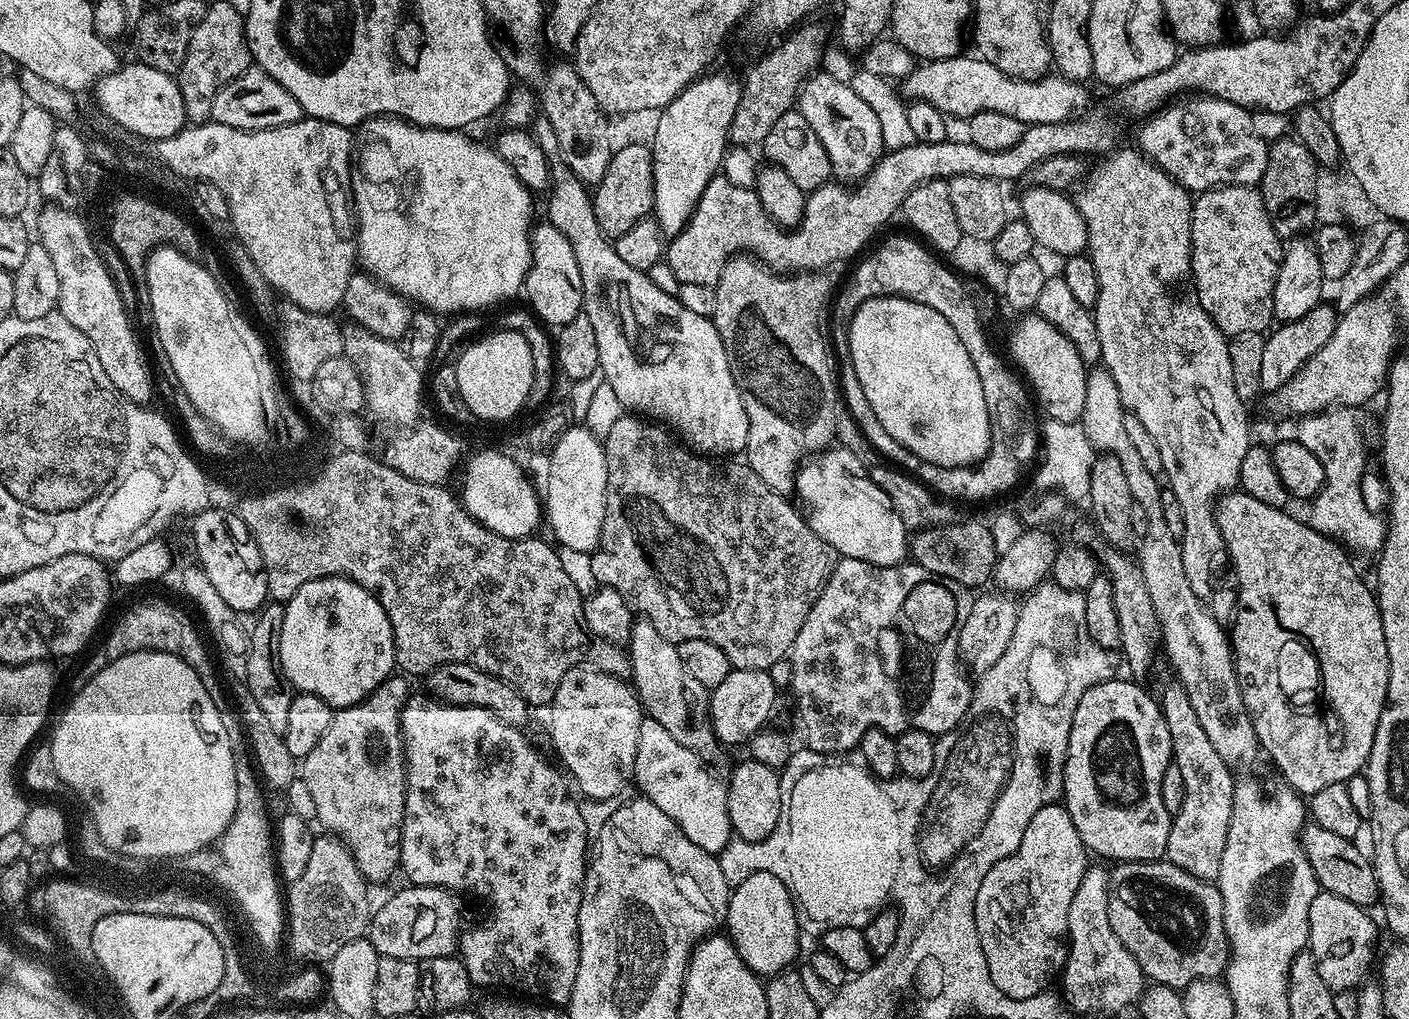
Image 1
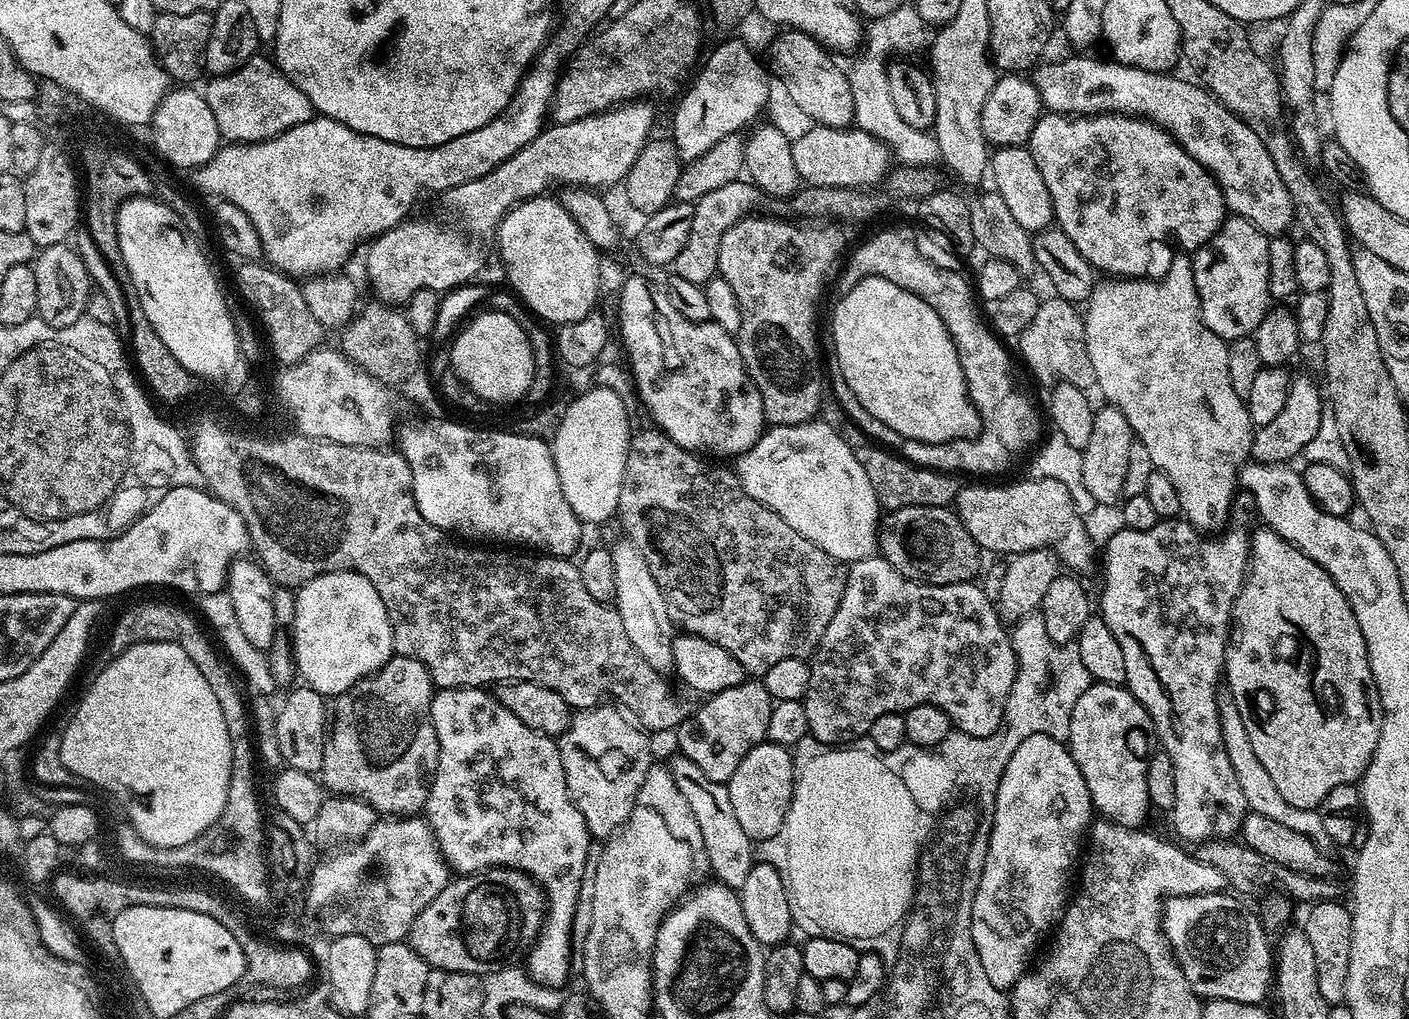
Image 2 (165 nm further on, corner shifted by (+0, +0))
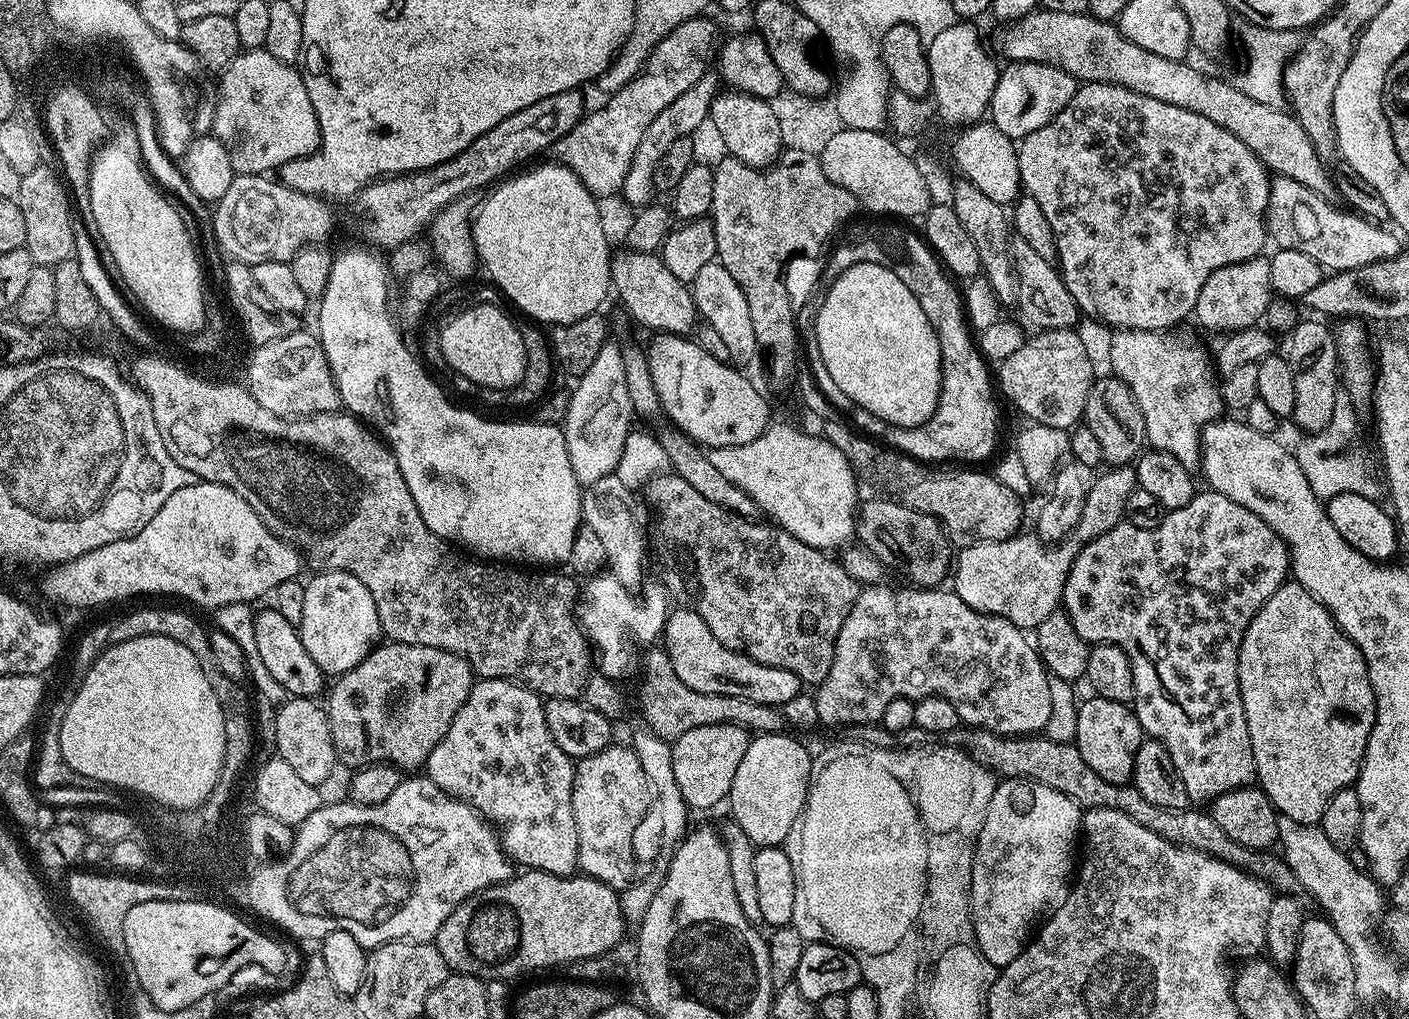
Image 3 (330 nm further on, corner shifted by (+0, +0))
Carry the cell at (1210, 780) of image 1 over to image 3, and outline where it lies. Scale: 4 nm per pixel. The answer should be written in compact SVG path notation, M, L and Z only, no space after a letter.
M1211 490L1197 491L1186 506L1171 509L1157 528L1139 528L1127 522L1121 522L1106 534L1094 538L1074 558L1064 583L1062 611L1070 618L1074 630L1089 645L1107 642L1116 644L1130 658L1130 666L1134 674L1134 711L1145 737L1162 742L1166 750L1170 750L1170 758L1174 758L1174 766L1178 774L1182 774L1182 782L1186 782L1186 794L1189 801L1204 806L1216 796L1229 792L1232 788L1251 785L1257 779L1254 762L1254 750L1251 749L1250 730L1246 726L1246 714L1242 706L1242 694L1238 682L1238 654L1244 630L1248 627L1254 614L1286 583L1290 576L1290 553L1284 539L1258 514L1254 514L1246 506L1238 506L1238 502L1230 502L1226 494L1218 494Z

